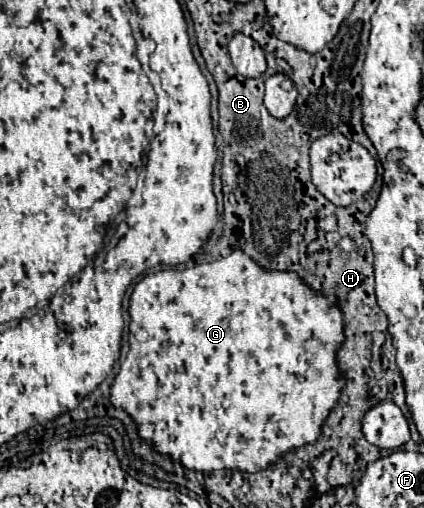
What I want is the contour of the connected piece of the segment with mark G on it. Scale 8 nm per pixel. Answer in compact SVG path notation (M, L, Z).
M235 250L221 260L213 260L193 268L159 270L145 276L133 288L129 316L129 352L111 384L111 404L125 410L133 418L133 422L139 426L139 438L143 438L143 442L151 442L155 450L159 450L159 454L171 456L185 468L203 470L207 474L215 472L217 468L235 468L251 474L267 470L289 450L301 448L305 444L315 444L319 440L321 428L329 418L331 410L335 410L341 390L345 388L345 376L341 374L337 364L337 352L345 342L345 320L337 296L325 296L319 290L313 290L295 272L263 270L253 258L247 258L243 250Z

